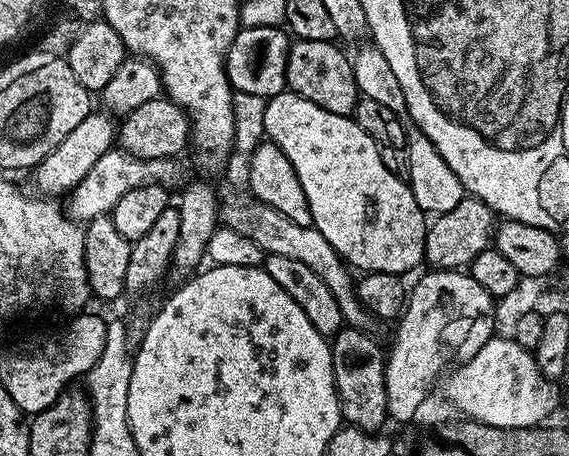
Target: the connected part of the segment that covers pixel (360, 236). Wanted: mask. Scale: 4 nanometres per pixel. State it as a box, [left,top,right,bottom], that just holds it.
[265,90,429,276]

